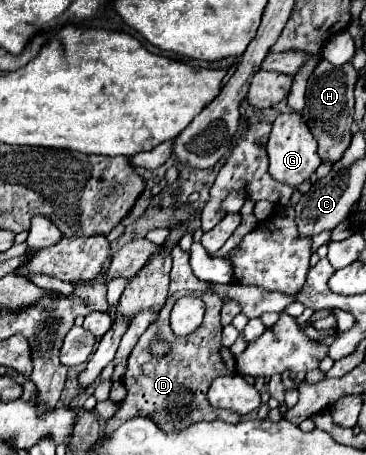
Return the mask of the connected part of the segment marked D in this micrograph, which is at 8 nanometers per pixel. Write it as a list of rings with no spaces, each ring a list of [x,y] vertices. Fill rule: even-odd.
[[[178,291],[166,299],[164,309],[160,311],[158,319],[154,323],[150,323],[150,327],[142,333],[142,337],[138,339],[136,347],[132,349],[132,353],[128,357],[128,369],[126,369],[126,375],[122,377],[122,383],[126,387],[126,397],[120,401],[120,409],[116,411],[116,415],[106,421],[104,437],[112,435],[114,429],[118,429],[122,415],[128,415],[126,419],[132,419],[136,415],[148,417],[152,421],[154,419],[172,419],[172,423],[170,423],[172,429],[184,429],[198,421],[214,421],[214,419],[224,419],[228,423],[240,421],[240,417],[236,413],[230,413],[230,411],[226,413],[226,411],[214,409],[206,397],[208,387],[216,377],[236,373],[236,357],[232,355],[232,351],[228,347],[222,345],[222,339],[220,339],[222,337],[220,309],[222,309],[222,299],[218,299],[218,295],[206,295],[206,293],[198,293],[198,291]],[[182,295],[194,295],[206,303],[206,315],[204,315],[202,325],[188,337],[176,337],[170,331],[170,323],[168,323],[170,309],[172,309],[174,301]],[[154,339],[166,341],[170,345],[170,351],[166,355],[156,357],[152,353]]]

